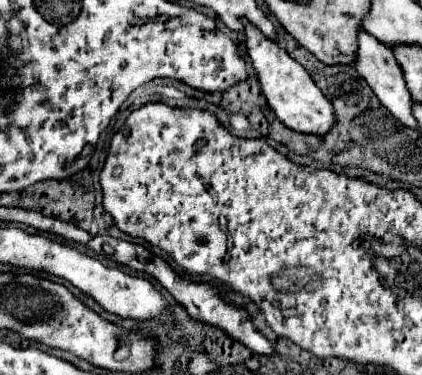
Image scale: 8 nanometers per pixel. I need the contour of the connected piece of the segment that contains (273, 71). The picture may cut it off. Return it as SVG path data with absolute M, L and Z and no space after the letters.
M246 22L246 46L248 46L248 56L252 60L254 70L258 72L258 80L262 84L262 92L270 108L288 128L296 132L304 132L304 134L318 134L318 136L332 130L332 126L336 124L332 102L314 84L314 80L304 70L302 64L290 58L286 50L282 50L274 40L266 38L256 26L250 26L250 22Z

